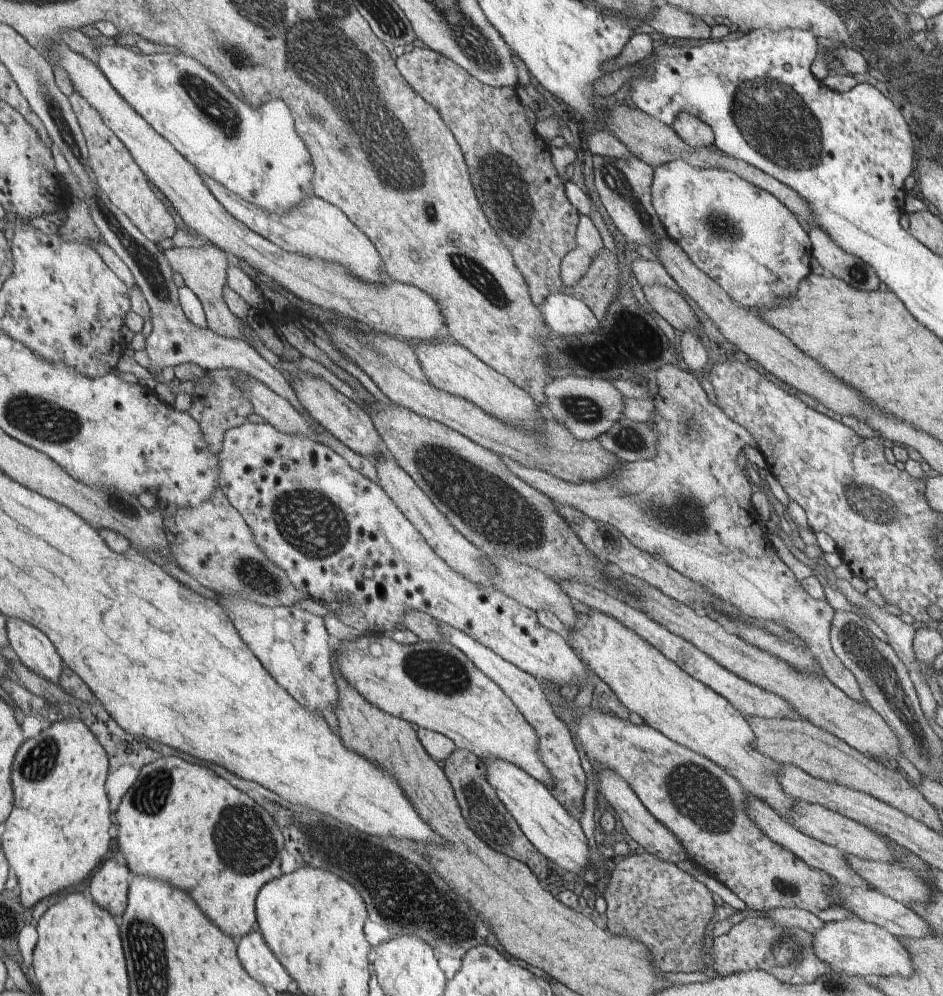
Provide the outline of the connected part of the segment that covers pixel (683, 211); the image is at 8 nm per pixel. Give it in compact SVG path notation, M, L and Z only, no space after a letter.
M668 161L655 168L652 206L667 236L676 241L688 258L705 272L730 298L745 308L780 305L810 273L811 238L794 214L771 192L758 188L735 172L717 168L696 168L687 161Z

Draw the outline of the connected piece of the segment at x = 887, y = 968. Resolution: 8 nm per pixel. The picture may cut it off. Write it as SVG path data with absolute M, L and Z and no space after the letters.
M856 917L825 922L813 934L813 951L836 972L854 977L871 980L888 975L907 977L913 971L908 951L891 932Z

